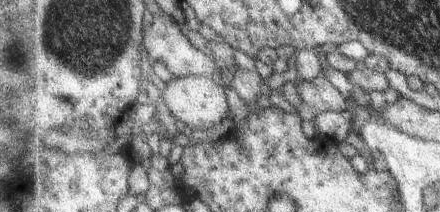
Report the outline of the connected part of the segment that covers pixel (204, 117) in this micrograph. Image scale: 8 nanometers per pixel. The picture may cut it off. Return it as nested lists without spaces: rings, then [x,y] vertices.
[[[181,76],[168,83],[167,89],[163,92],[163,103],[172,111],[173,115],[180,121],[184,121],[189,129],[204,129],[225,121],[229,113],[234,113],[230,106],[230,97],[227,90],[212,77],[207,76]]]

